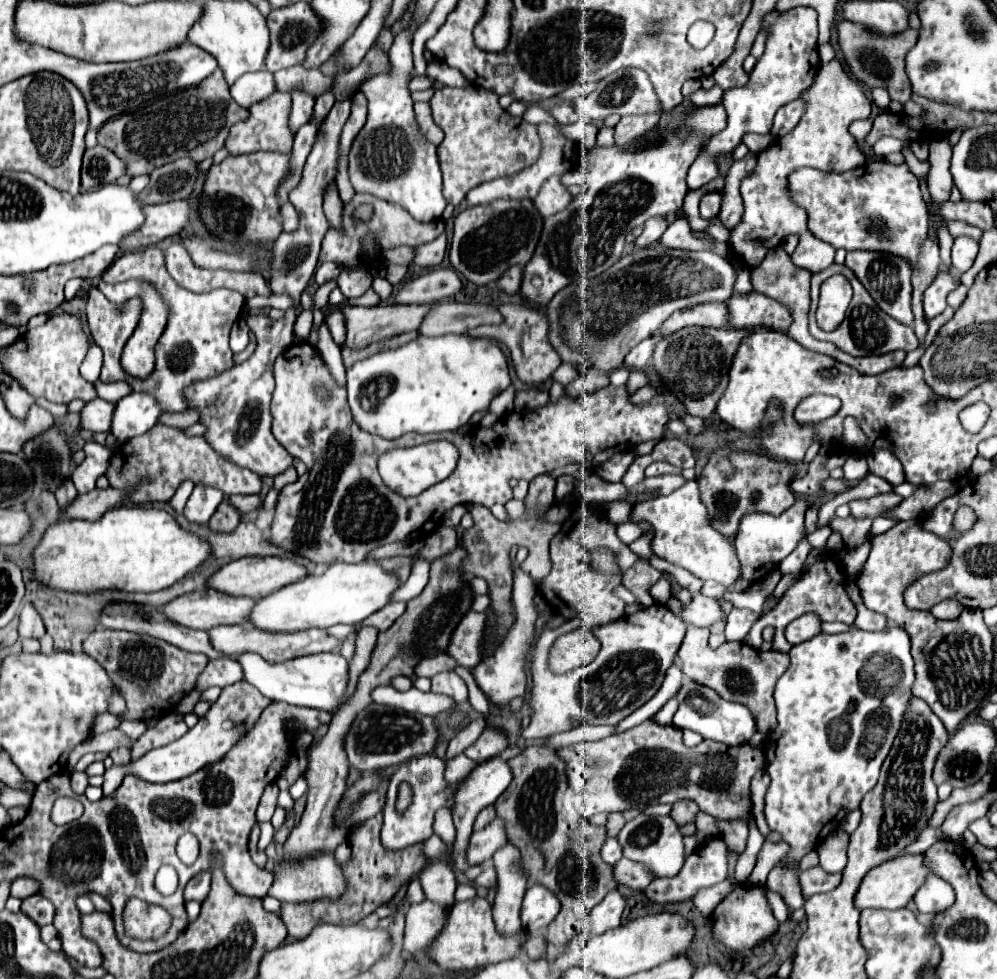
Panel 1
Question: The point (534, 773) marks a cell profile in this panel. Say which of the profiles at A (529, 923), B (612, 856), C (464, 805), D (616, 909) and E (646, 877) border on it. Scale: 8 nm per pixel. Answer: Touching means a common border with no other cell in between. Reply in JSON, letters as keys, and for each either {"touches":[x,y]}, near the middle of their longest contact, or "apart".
{"A":{"touches":[556,898]},"B":{"touches":[602,857]},"C":{"touches":[509,784]},"D":{"touches":[596,905]},"E":{"touches":[614,874]}}

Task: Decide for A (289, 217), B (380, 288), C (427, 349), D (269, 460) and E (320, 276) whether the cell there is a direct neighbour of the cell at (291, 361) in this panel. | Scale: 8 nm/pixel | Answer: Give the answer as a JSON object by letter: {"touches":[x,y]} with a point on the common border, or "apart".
{"A":"apart","B":"apart","C":{"touches":[357,422]},"D":{"touches":[270,403]},"E":"apart"}

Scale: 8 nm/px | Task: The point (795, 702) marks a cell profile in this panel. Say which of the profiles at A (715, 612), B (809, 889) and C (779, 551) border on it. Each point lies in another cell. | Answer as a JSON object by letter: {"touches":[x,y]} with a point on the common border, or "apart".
{"A":"apart","B":{"touches":[800,886]},"C":"apart"}

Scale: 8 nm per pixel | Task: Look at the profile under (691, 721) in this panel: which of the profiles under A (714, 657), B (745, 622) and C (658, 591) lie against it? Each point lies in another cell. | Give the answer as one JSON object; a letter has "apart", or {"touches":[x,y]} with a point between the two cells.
{"A":{"touches":[725,699]},"B":"apart","C":"apart"}

